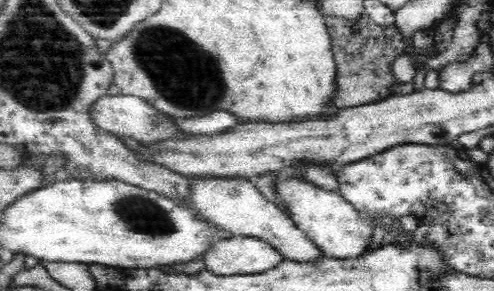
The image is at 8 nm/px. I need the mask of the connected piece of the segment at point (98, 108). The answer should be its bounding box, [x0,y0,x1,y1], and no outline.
[86,95,179,144]

